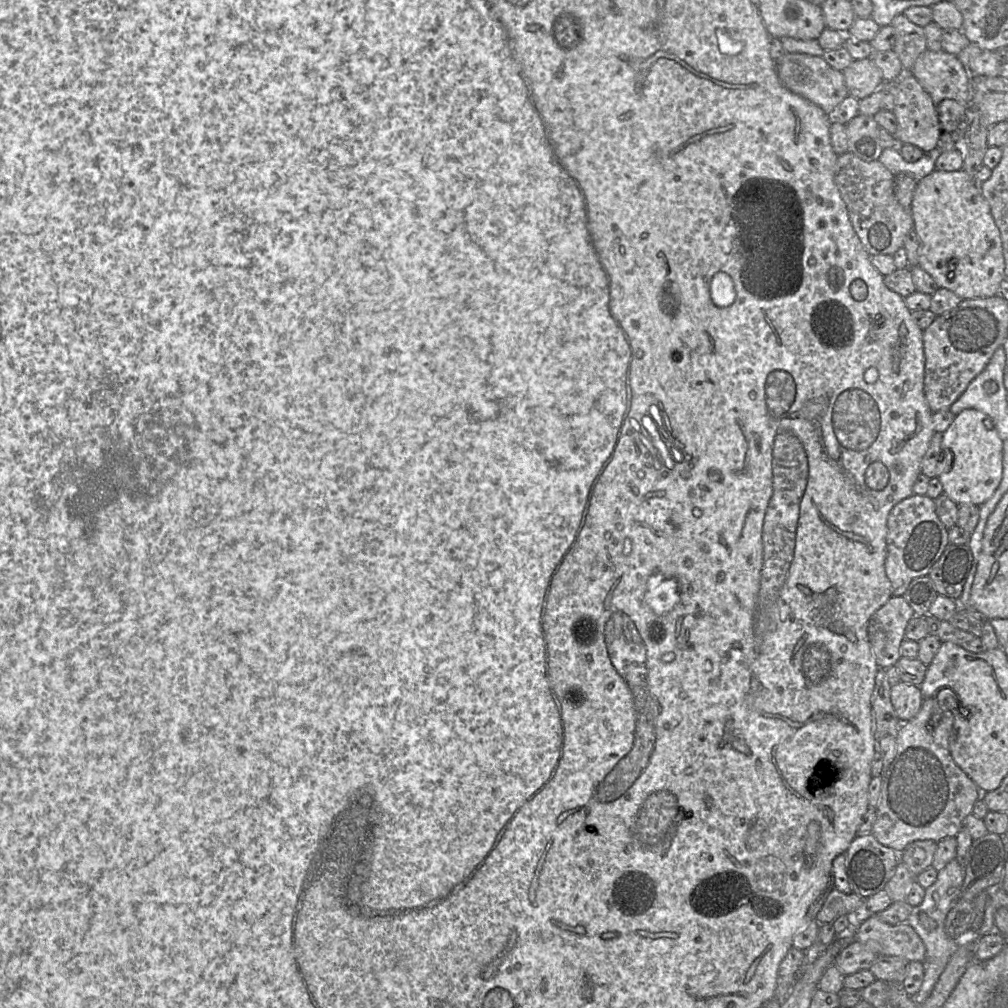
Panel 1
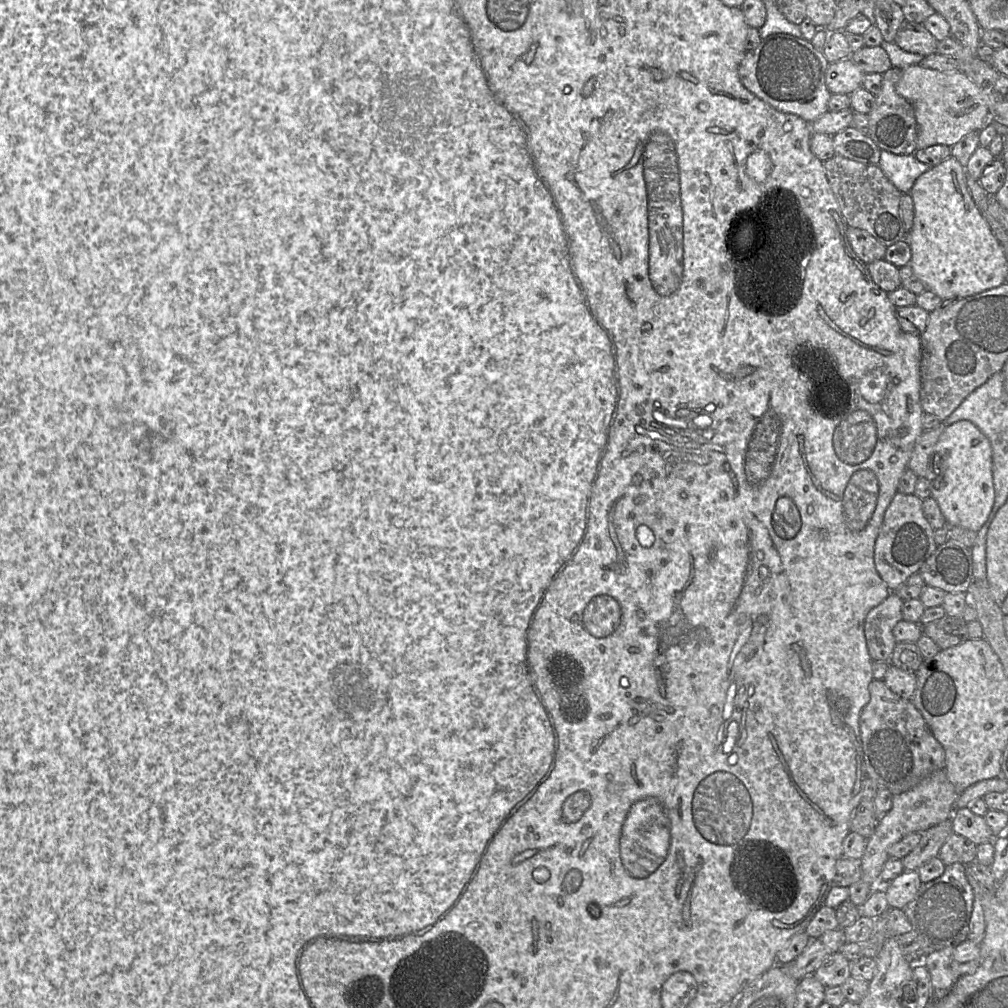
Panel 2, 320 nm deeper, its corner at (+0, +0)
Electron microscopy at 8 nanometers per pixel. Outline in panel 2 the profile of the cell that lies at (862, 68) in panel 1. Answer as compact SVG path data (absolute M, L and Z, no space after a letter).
M849 58L829 63L825 83L831 94L851 94L862 87L863 73Z

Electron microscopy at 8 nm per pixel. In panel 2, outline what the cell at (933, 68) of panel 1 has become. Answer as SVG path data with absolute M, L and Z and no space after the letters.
M905 18L894 37L894 44L900 49L923 57L936 54L936 43L922 24L907 22Z

